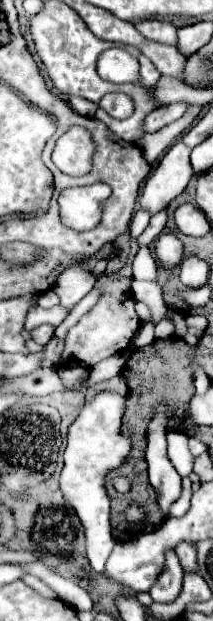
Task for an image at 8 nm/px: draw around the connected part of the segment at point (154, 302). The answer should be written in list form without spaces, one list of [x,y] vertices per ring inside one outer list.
[[[133,281],[131,285],[131,293],[137,301],[143,301],[149,311],[151,311],[151,317],[149,317],[149,323],[157,325],[165,311],[167,311],[167,305],[163,301],[163,293],[161,293],[161,287],[157,283],[143,283],[143,281]]]

